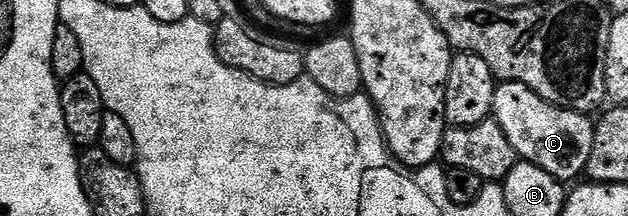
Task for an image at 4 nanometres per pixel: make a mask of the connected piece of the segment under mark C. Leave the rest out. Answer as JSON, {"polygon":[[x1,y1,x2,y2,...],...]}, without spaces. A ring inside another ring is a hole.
{"polygon":[[506,80,498,83,495,90,492,119,497,120,499,126,503,126,507,142,511,142,521,160,539,166,539,170,547,170,547,174,562,182,570,182,569,180,584,173,587,158,591,158,595,127,594,121,586,113,555,106,539,98,535,90,519,82]]}

